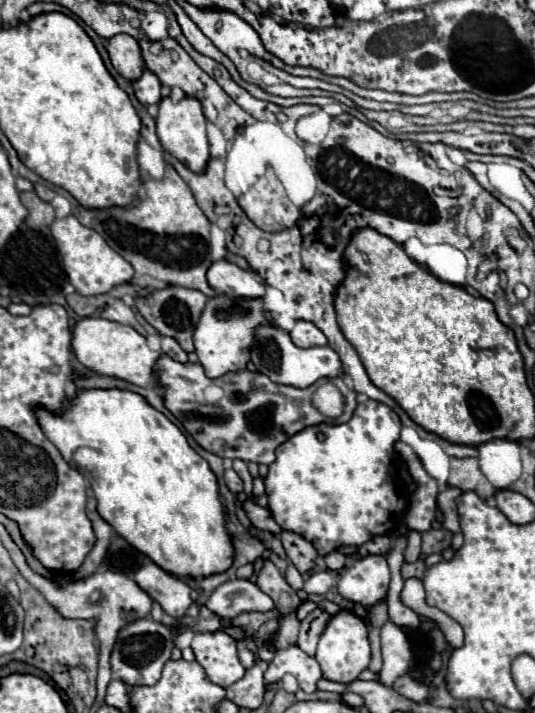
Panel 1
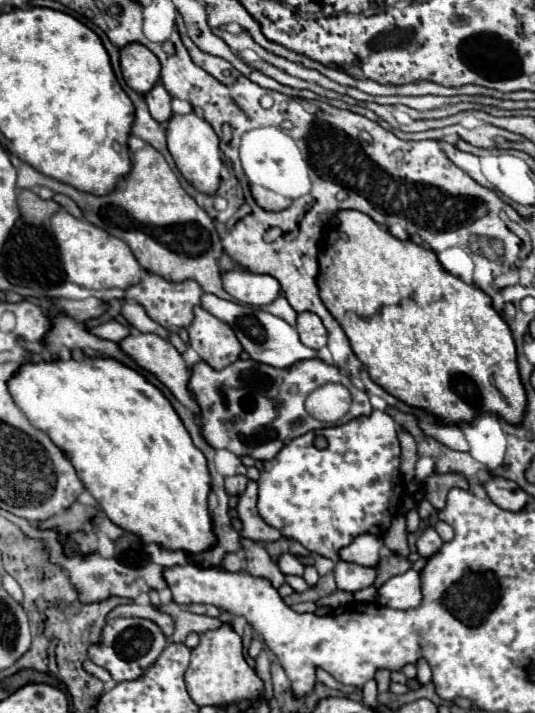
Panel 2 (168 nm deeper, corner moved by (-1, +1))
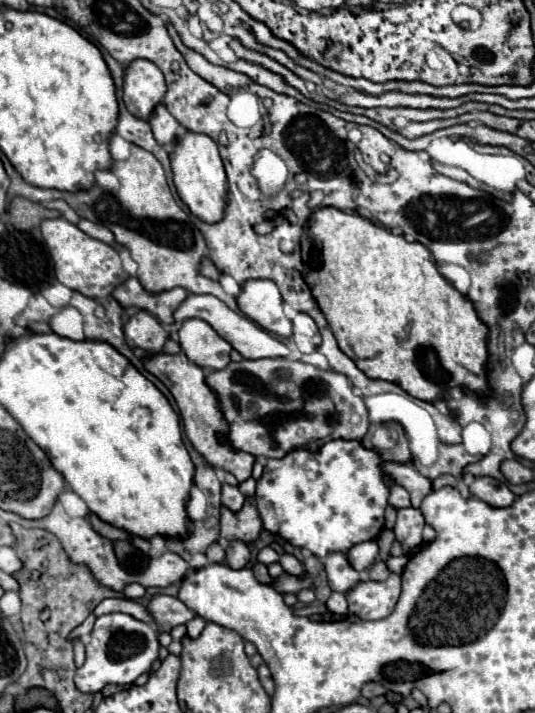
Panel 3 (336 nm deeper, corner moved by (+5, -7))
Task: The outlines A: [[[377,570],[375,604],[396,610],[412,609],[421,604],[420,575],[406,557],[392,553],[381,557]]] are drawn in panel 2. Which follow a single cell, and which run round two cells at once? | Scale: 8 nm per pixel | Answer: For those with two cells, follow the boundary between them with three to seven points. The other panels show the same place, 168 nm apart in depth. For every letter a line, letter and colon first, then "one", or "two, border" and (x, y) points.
A: two, border (411, 568), (400, 574), (390, 576), (377, 588)

